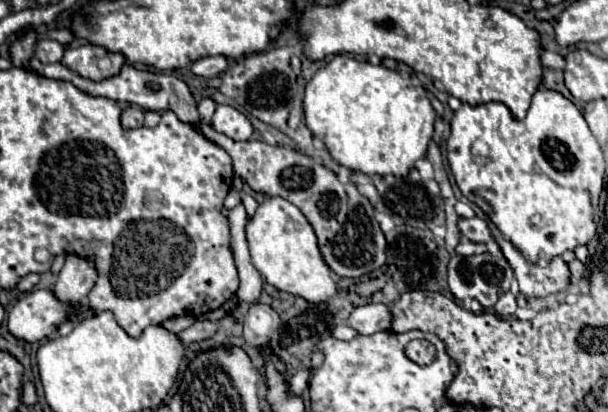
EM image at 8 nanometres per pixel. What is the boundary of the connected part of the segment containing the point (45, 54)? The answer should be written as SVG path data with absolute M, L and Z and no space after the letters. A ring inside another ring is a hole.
M41 39L35 45L35 57L41 63L59 63L63 57L63 51L65 47L53 39Z

